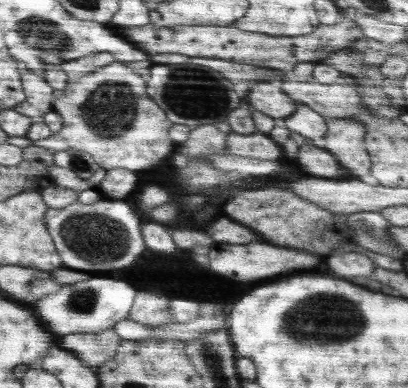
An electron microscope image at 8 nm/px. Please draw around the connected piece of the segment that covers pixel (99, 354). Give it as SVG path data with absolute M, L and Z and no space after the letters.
M112 327L98 333L71 333L57 338L57 348L74 354L85 366L98 369L116 355L121 337Z

